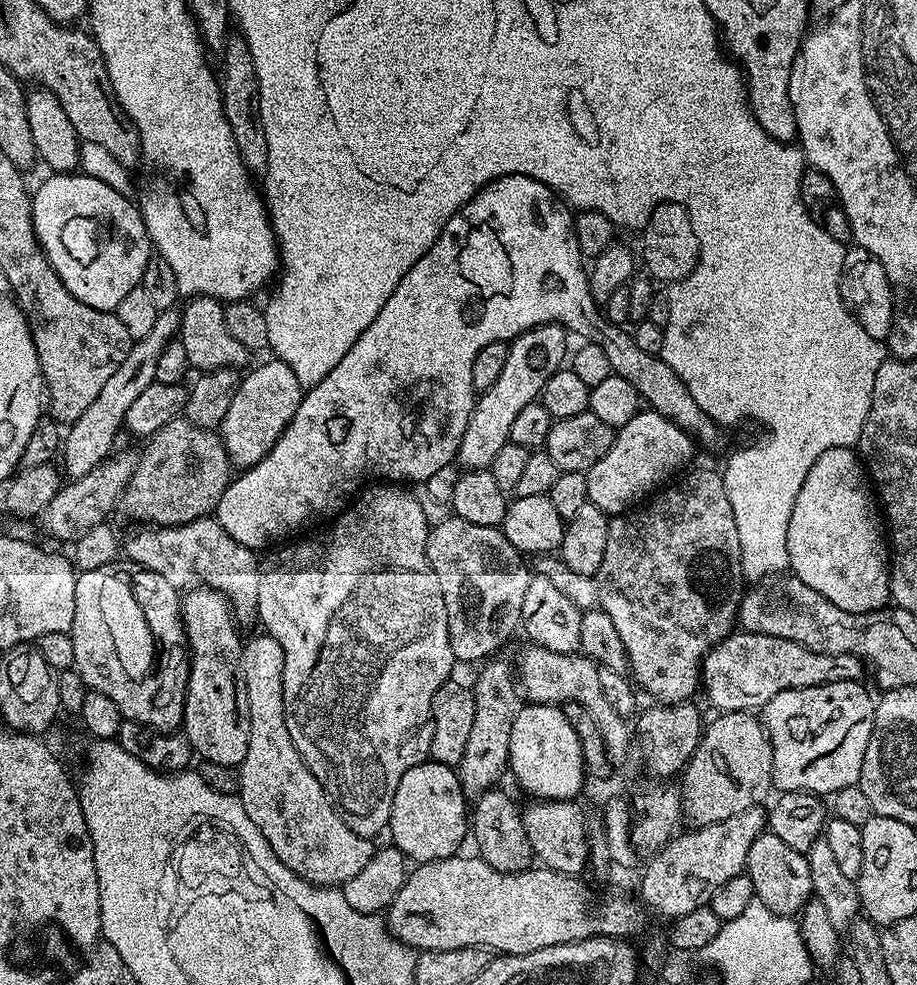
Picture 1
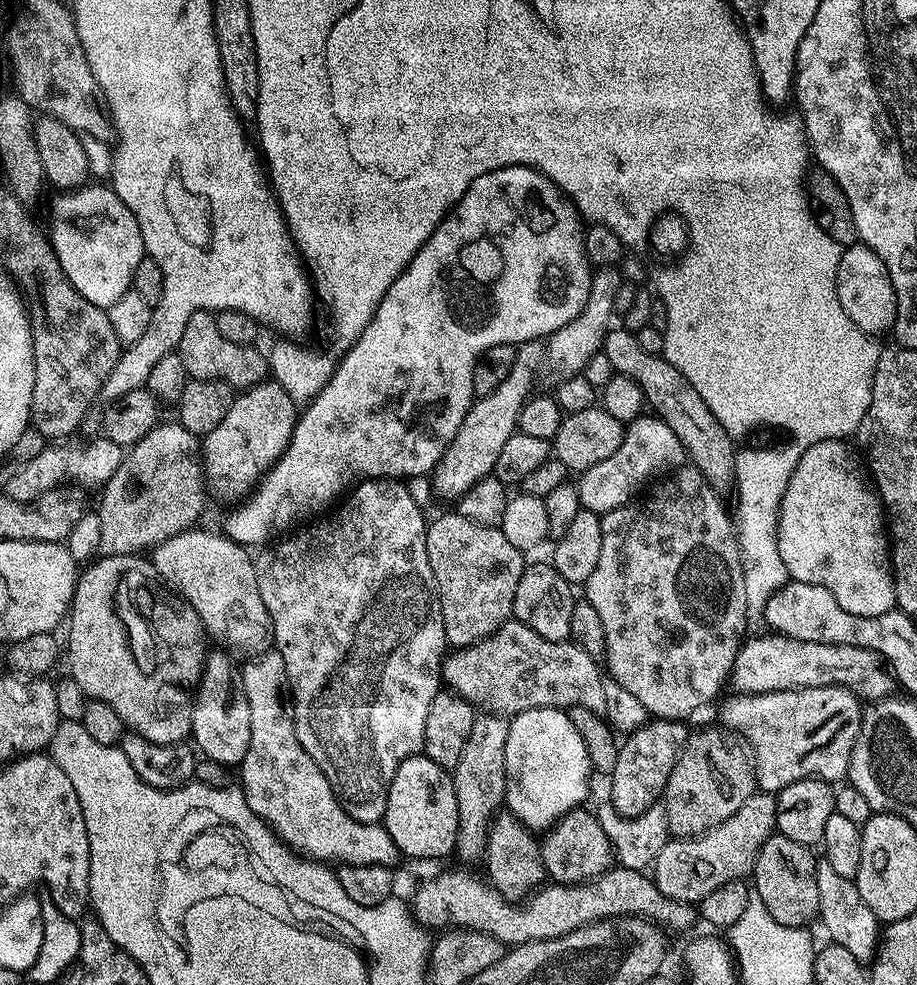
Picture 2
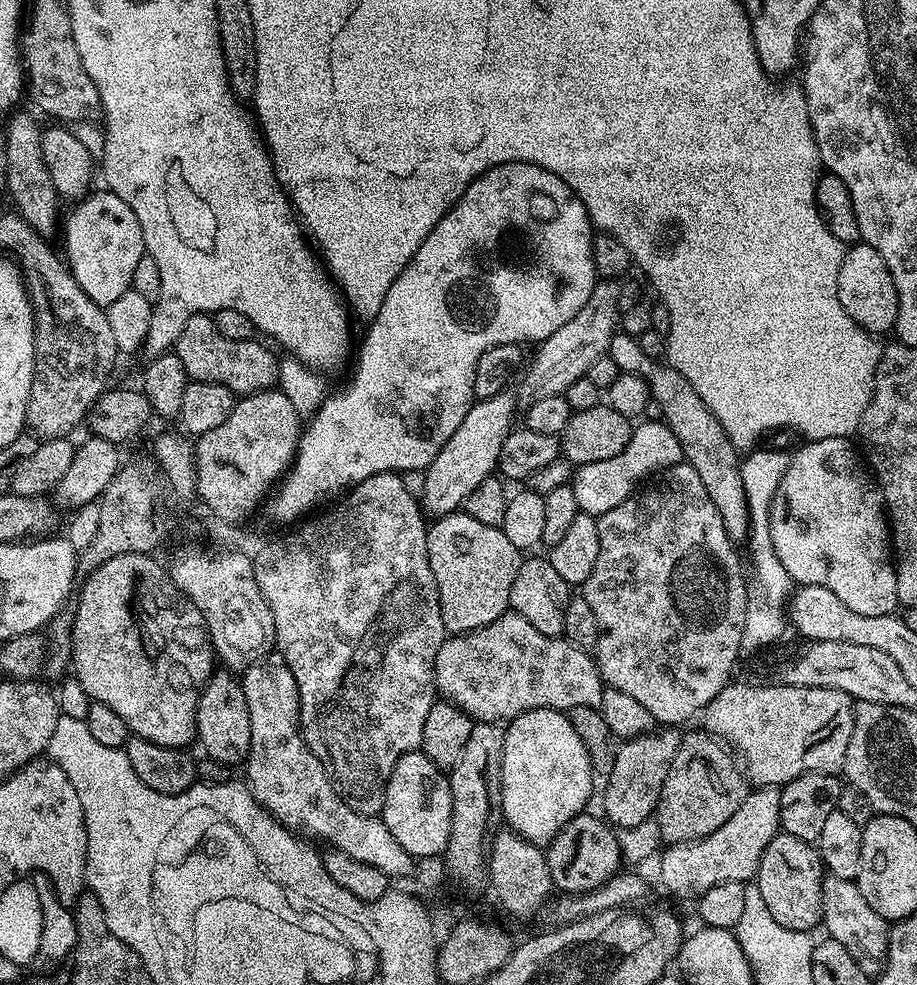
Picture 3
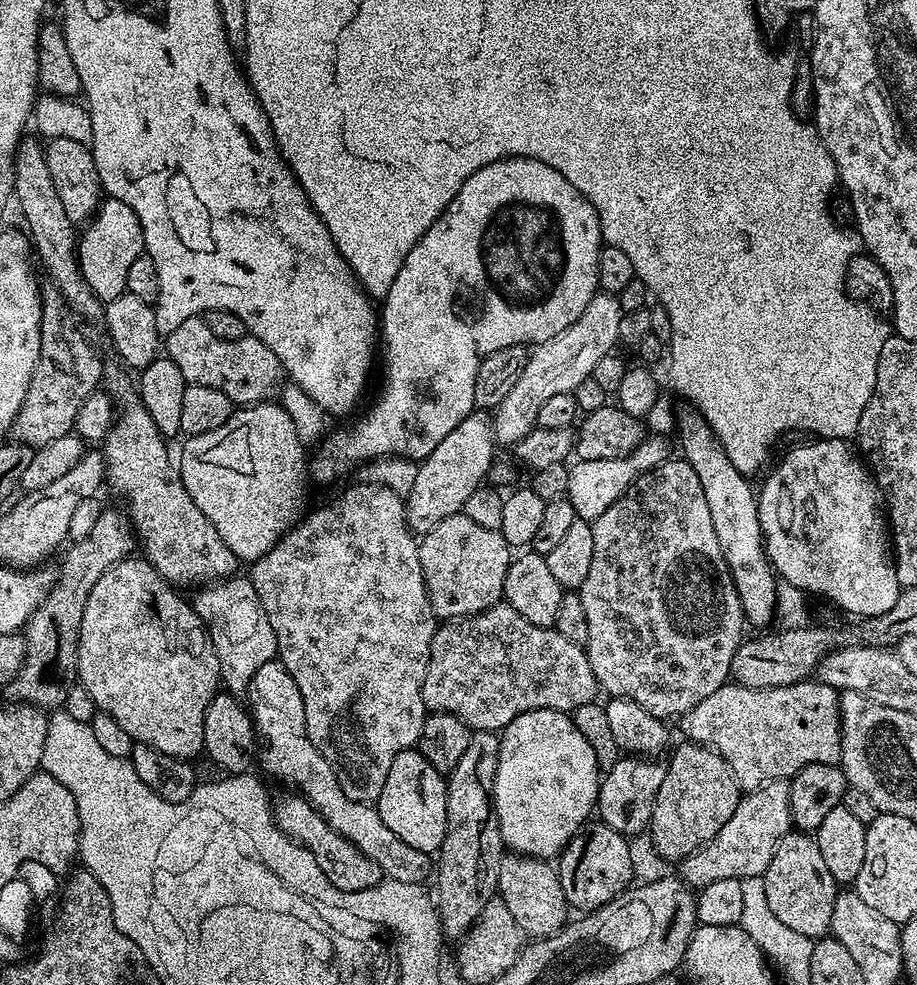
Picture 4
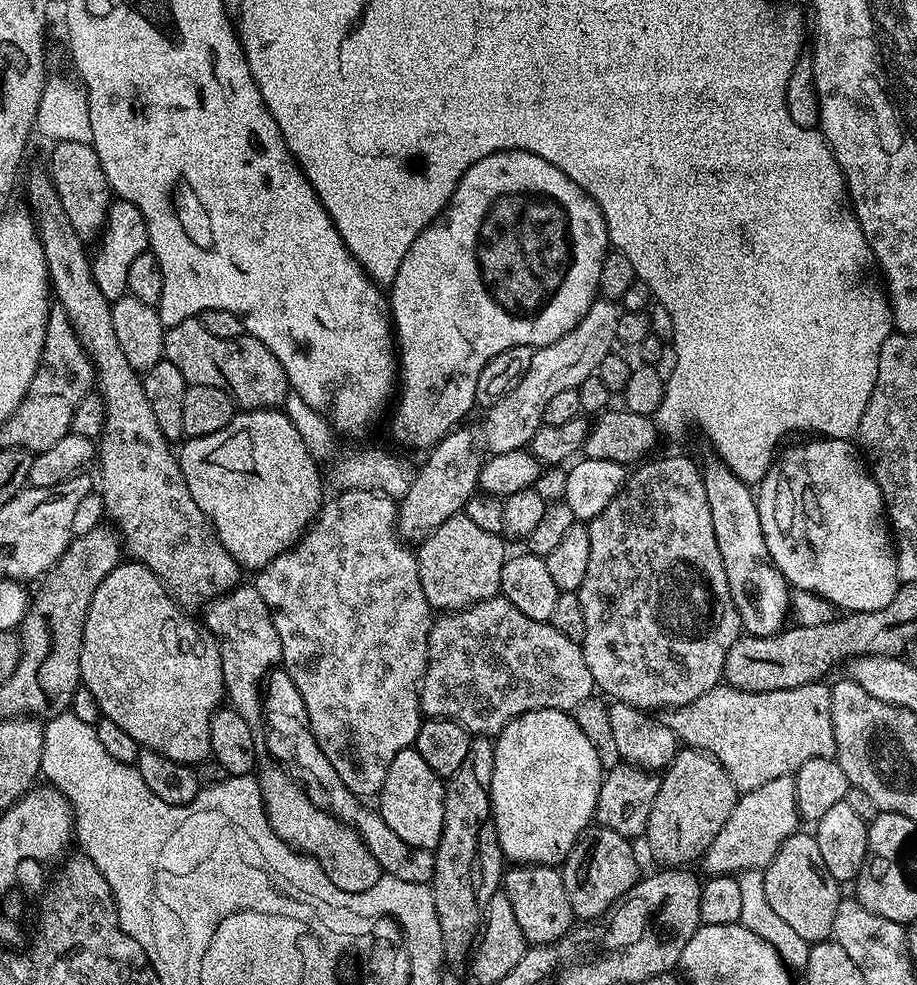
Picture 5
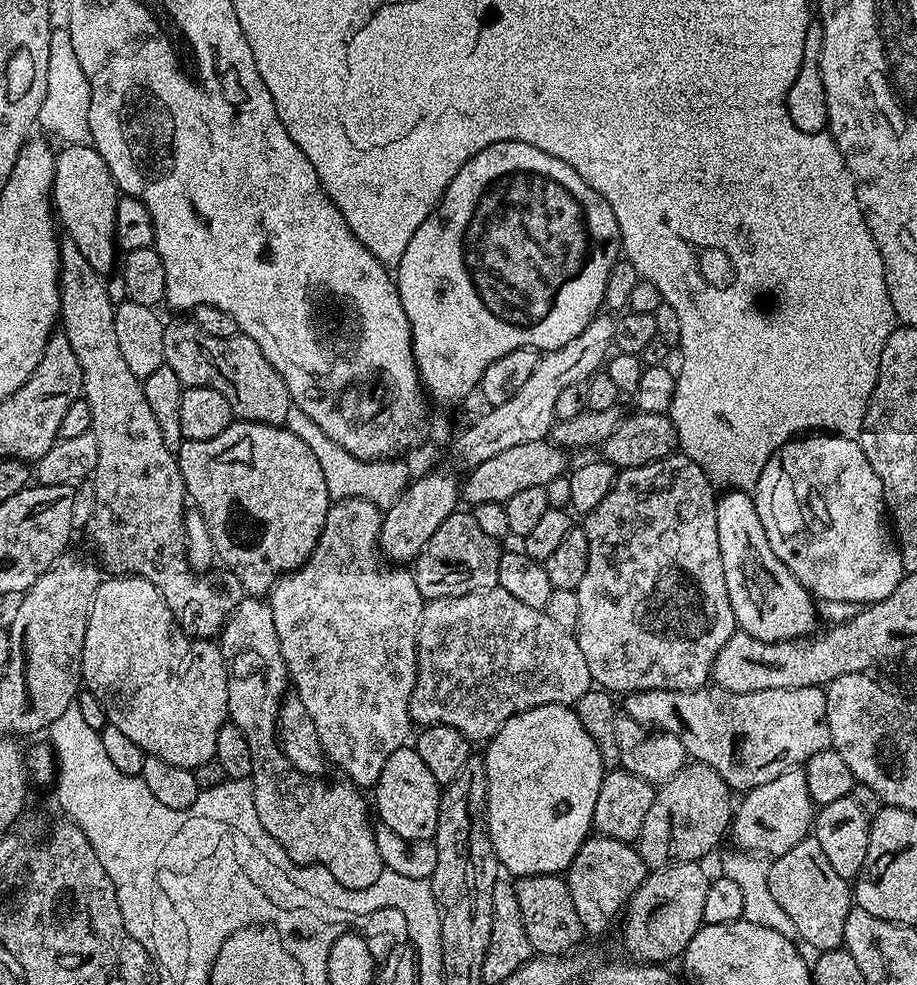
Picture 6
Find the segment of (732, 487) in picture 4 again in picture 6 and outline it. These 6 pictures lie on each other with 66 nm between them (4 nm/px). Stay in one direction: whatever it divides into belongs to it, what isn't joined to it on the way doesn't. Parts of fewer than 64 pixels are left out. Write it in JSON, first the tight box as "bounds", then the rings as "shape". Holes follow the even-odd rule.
{"bounds":[716,491,818,642],"shape":[[[725,491],[717,499],[716,517],[722,574],[726,574],[726,594],[730,594],[730,606],[734,606],[734,618],[739,631],[750,634],[762,642],[803,640],[813,635],[818,628],[816,600],[811,592],[804,589],[802,582],[798,582],[798,578],[790,574],[790,570],[780,561],[778,554],[770,550],[770,538],[766,538],[766,530],[762,530],[762,518],[758,518],[755,499],[747,491]]]}

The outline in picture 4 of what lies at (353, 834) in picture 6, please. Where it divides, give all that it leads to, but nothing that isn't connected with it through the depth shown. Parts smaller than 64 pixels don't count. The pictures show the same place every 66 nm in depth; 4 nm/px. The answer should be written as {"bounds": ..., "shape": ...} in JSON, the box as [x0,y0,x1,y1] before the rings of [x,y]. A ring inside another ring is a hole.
{"bounds":[194,574,382,892],"shape":[[[237,574],[209,583],[197,591],[200,593],[194,599],[196,613],[204,621],[218,654],[220,683],[237,698],[247,693],[254,674],[258,674],[258,666],[266,666],[266,662],[278,656],[274,626],[270,626],[270,618],[266,618],[251,579],[244,577],[243,580],[242,576]],[[291,795],[282,797],[280,801],[278,799],[275,801],[276,827],[283,830],[291,840],[296,841],[306,850],[310,850],[310,854],[314,854],[318,866],[322,866],[322,874],[326,874],[326,878],[330,878],[330,882],[334,882],[334,886],[338,886],[338,890],[346,890],[347,892],[366,890],[382,879],[379,866],[370,858],[366,858],[366,854],[362,854],[362,850],[358,850],[358,846],[354,846],[346,837],[333,830],[312,809],[311,804],[303,796]]]}

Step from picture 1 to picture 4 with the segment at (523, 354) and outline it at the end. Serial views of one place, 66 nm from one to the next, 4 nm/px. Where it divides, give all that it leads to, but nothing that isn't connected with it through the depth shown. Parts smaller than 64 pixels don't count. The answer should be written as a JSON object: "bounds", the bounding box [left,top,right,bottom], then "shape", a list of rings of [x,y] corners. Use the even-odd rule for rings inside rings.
{"bounds":[404,410,494,533],"shape":[[[474,410],[434,450],[419,461],[420,469],[414,487],[404,500],[404,513],[408,519],[408,526],[413,533],[429,532],[442,518],[452,516],[456,512],[463,512],[466,498],[474,494],[489,479],[494,457],[494,437],[489,413],[484,410]]]}

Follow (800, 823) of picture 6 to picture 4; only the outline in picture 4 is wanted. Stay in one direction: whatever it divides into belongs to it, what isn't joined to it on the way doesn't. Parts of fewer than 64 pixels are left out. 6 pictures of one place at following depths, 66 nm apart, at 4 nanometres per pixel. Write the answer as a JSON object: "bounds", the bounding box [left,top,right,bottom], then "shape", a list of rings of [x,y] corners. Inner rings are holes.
{"bounds":[679,780,793,890],"shape":[[[772,780],[741,795],[734,814],[730,814],[730,822],[718,830],[712,841],[679,865],[679,879],[689,888],[699,890],[710,886],[710,882],[718,882],[718,878],[747,880],[749,876],[763,877],[778,842],[793,827],[788,785],[788,780]]]}

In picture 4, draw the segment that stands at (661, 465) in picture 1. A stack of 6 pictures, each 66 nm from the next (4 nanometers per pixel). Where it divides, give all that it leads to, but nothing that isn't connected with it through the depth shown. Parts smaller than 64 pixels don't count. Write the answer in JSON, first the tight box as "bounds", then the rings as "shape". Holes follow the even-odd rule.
{"bounds":[566,434,670,522],"shape":[[[648,434],[626,458],[610,458],[598,462],[577,459],[576,465],[573,463],[568,469],[568,491],[566,493],[566,498],[570,506],[574,506],[577,517],[591,522],[597,520],[606,510],[610,510],[610,506],[614,506],[614,502],[622,498],[624,491],[643,472],[654,470],[659,464],[665,464],[670,459],[667,442],[668,440],[663,435]]]}

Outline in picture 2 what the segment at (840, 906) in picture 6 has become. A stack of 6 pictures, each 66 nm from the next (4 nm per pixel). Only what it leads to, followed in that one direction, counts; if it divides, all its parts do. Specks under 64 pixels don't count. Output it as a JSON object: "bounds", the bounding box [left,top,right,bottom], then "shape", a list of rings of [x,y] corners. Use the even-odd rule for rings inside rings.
{"bounds":[750,834,820,928],"shape":[[[774,834],[760,847],[760,853],[750,877],[751,883],[754,885],[754,895],[762,898],[762,903],[766,905],[766,910],[770,910],[774,922],[778,922],[782,926],[802,928],[811,925],[811,920],[817,919],[820,911],[818,906],[818,878],[816,877],[817,857],[812,856],[812,852],[813,849],[809,845],[790,842],[790,838],[779,834]]]}

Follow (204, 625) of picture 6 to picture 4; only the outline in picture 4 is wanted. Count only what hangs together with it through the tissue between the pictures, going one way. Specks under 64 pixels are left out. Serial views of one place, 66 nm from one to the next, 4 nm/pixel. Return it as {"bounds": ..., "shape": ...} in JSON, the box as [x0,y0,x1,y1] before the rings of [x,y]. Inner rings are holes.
{"bounds":[12,138,237,586],"shape":[[[25,138],[16,147],[14,158],[14,186],[12,194],[15,203],[20,203],[20,212],[24,215],[23,227],[34,249],[34,256],[48,267],[51,287],[64,295],[64,301],[85,325],[100,324],[104,319],[104,304],[90,290],[90,282],[80,269],[80,249],[78,247],[78,228],[70,222],[66,209],[58,199],[58,190],[54,190],[54,178],[50,178],[50,166],[46,162],[43,143]],[[123,367],[103,373],[102,384],[115,408],[115,416],[107,436],[102,441],[104,474],[110,486],[124,499],[123,507],[131,523],[143,559],[162,574],[173,586],[196,584],[204,586],[237,575],[236,555],[218,538],[218,530],[194,506],[194,498],[186,490],[179,467],[168,457],[165,437],[160,435],[150,410],[142,402],[137,385],[128,381]]]}

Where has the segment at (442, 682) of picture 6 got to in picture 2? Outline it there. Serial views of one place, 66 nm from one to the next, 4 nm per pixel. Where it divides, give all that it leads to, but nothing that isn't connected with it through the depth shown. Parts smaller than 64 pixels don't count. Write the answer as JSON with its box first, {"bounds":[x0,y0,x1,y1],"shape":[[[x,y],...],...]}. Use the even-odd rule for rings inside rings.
{"bounds":[442,619,606,716],"shape":[[[510,619],[485,640],[469,648],[449,651],[444,658],[442,680],[451,691],[474,706],[494,704],[499,713],[512,716],[535,708],[586,706],[594,714],[605,716],[606,697],[602,691],[605,673],[586,650],[568,640],[547,640],[521,620]]]}

